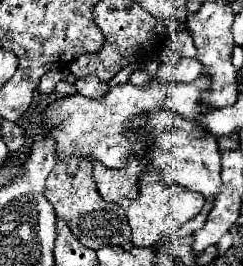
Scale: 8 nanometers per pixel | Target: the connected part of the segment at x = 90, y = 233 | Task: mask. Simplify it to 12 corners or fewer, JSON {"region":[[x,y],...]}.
{"region":[[93,162],[47,178],[47,200],[83,246],[133,246],[117,204],[103,202]]}

